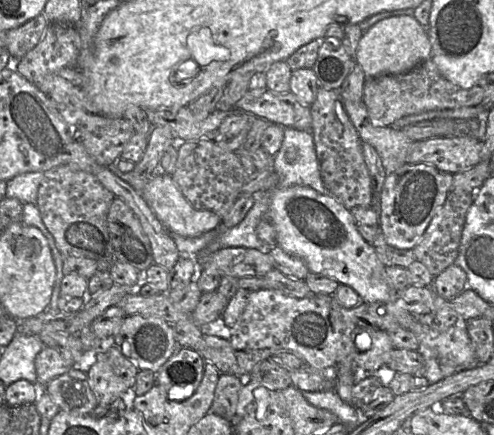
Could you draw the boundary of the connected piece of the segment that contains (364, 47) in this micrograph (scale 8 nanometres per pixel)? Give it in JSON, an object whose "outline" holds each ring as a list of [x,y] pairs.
{"outline":[[[392,16],[365,31],[353,57],[366,79],[381,75],[399,75],[420,65],[431,56],[427,33],[413,16]]]}

